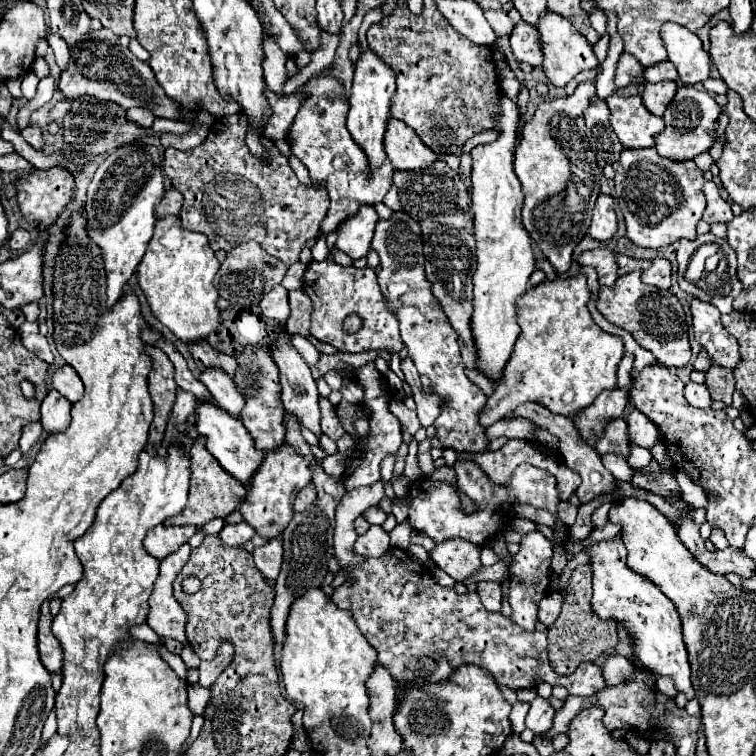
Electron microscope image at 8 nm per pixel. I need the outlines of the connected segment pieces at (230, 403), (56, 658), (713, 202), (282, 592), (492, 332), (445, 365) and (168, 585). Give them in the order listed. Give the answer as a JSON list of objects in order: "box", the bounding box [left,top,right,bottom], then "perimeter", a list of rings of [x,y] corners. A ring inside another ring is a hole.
[{"box":[200,369,246,417],"perimeter":[[[206,369],[206,371],[202,371],[200,381],[208,387],[208,391],[218,407],[228,411],[232,417],[240,417],[240,413],[246,405],[246,399],[236,389],[234,381],[230,377],[226,377],[226,373],[222,373],[220,369]]]},{"box":[38,601,64,673],"perimeter":[[[50,601],[42,603],[40,609],[40,623],[38,623],[38,649],[40,649],[40,659],[44,667],[50,673],[60,673],[64,665],[64,653],[60,641],[52,633],[52,615],[50,615]]]},{"box":[702,181,734,223],"perimeter":[[[714,181],[704,183],[704,195],[708,199],[708,205],[706,205],[706,211],[702,217],[706,223],[728,223],[734,217],[730,203],[720,197]]]},{"box":[270,411,346,645],"perimeter":[[[288,411],[284,415],[284,427],[286,427],[286,443],[310,463],[312,483],[314,483],[314,487],[318,491],[318,501],[310,509],[306,509],[306,513],[296,513],[294,521],[290,521],[290,525],[282,533],[284,535],[284,563],[282,563],[280,575],[276,579],[276,587],[274,587],[276,589],[276,599],[274,599],[274,605],[272,605],[272,611],[270,611],[270,631],[272,631],[272,637],[274,637],[274,641],[278,645],[282,645],[284,639],[286,639],[286,619],[288,619],[292,603],[300,595],[304,595],[308,589],[320,587],[326,573],[328,573],[328,561],[334,555],[334,547],[332,547],[332,543],[334,543],[332,537],[334,537],[334,527],[336,527],[336,517],[334,515],[336,515],[336,507],[340,505],[342,497],[346,495],[342,479],[340,477],[330,477],[322,469],[322,465],[314,457],[310,445],[302,437],[298,419]]]},{"box":[470,93,536,379],"perimeter":[[[498,93],[500,117],[494,117],[498,139],[488,145],[478,145],[470,151],[472,157],[472,213],[478,269],[474,271],[474,313],[472,333],[478,349],[478,371],[488,379],[500,379],[502,369],[514,349],[520,333],[516,301],[526,293],[528,279],[536,269],[532,241],[522,225],[524,193],[514,173],[514,149],[520,135],[520,107],[506,93]]]},{"box":[372,211,488,455],"perimeter":[[[394,211],[390,219],[380,219],[376,223],[372,249],[380,255],[380,273],[378,285],[382,297],[400,321],[400,337],[408,347],[408,355],[414,361],[420,375],[426,375],[432,381],[432,393],[442,399],[442,411],[434,421],[436,437],[448,449],[454,449],[460,455],[476,455],[488,451],[486,427],[480,423],[480,411],[486,405],[486,393],[472,383],[462,365],[458,333],[452,329],[442,305],[432,293],[432,283],[424,273],[424,245],[422,229],[414,217],[404,211]]]},{"box":[148,545,190,643],"perimeter":[[[182,545],[178,551],[170,553],[170,557],[160,561],[160,575],[156,579],[154,591],[150,595],[150,613],[148,613],[148,625],[160,635],[160,637],[172,637],[180,643],[186,643],[184,625],[186,615],[182,613],[182,607],[172,595],[172,583],[178,575],[178,571],[186,565],[190,557],[190,545]]]}]

